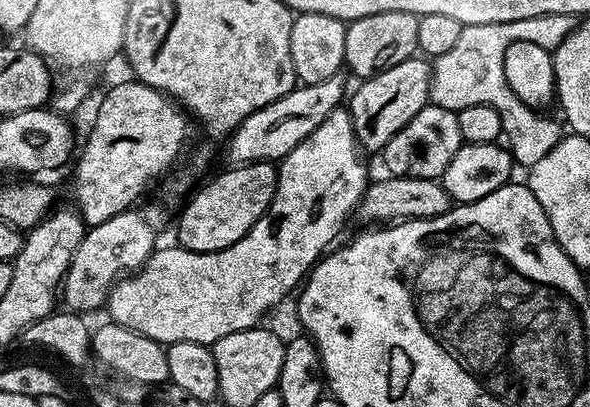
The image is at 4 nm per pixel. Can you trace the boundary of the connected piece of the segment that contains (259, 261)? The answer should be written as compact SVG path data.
M346 108L333 110L328 116L328 120L324 120L324 124L320 124L320 128L316 128L316 132L312 132L312 136L308 136L304 140L300 140L300 144L296 144L296 148L292 148L292 152L288 152L286 158L281 159L277 163L278 183L276 184L276 192L274 199L270 201L270 209L260 216L260 220L256 220L256 224L250 229L240 240L236 240L236 244L232 244L226 250L217 250L216 252L196 252L195 250L186 250L183 246L171 244L163 248L155 249L150 255L149 260L142 265L133 274L127 274L118 279L110 290L110 296L106 299L105 309L110 309L108 314L109 321L120 324L124 328L132 328L132 332L140 332L144 336L148 336L152 340L163 344L179 342L180 340L192 340L193 342L204 342L213 344L216 340L220 340L224 336L228 336L232 332L240 332L241 330L253 330L259 325L258 322L273 306L278 306L282 302L282 297L299 283L305 279L306 275L314 268L314 263L323 257L331 249L334 237L342 230L342 225L349 220L357 211L359 202L362 201L362 193L365 192L368 185L368 177L366 178L366 166L362 163L364 157L363 151L358 144L358 138L354 134L352 128L352 120L350 119L350 111Z

